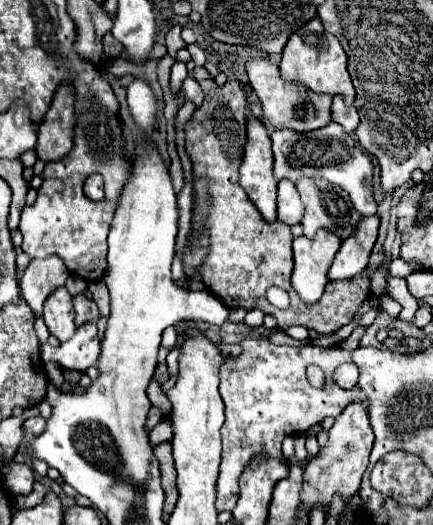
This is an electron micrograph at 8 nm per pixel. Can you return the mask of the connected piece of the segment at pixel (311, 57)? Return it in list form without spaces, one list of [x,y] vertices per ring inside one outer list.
[[[318,17],[308,21],[308,25],[298,29],[290,37],[290,41],[282,53],[280,73],[282,73],[284,81],[302,83],[306,89],[310,89],[314,93],[326,93],[332,97],[342,95],[346,105],[354,103],[354,87],[352,87],[350,75],[346,71],[346,53],[344,53],[340,41],[332,33],[324,31]]]

